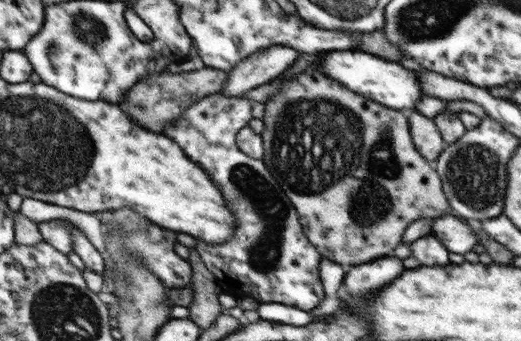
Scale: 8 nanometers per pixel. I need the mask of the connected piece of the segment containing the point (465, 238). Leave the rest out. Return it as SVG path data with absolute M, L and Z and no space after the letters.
M443 215L435 218L431 233L441 239L441 243L449 252L461 255L471 252L479 242L477 234L469 228L469 224L457 215Z

